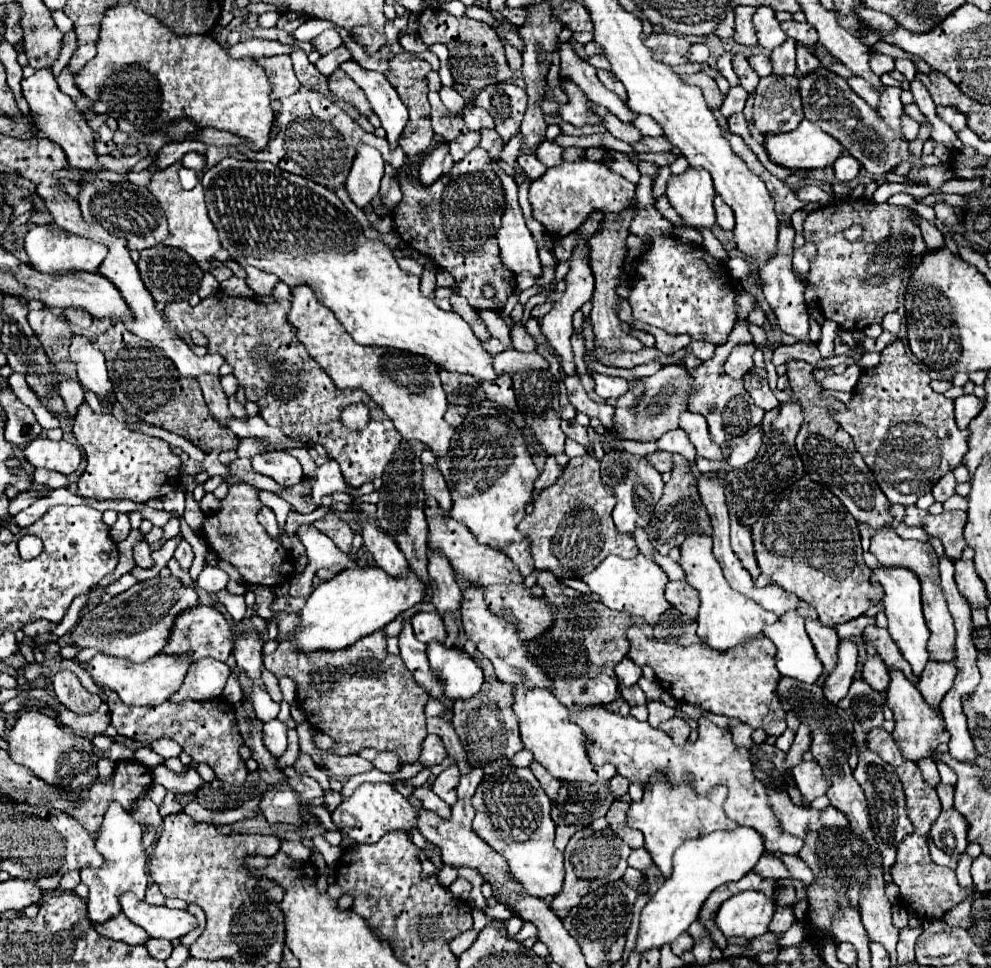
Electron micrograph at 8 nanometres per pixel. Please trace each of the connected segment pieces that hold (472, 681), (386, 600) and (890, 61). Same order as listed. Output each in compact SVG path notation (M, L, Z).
M428 642L426 652L432 670L444 680L446 698L472 698L480 690L484 674L466 652L462 654L454 646L444 646L442 642Z
M358 566L338 572L332 580L322 582L306 600L300 612L300 626L290 638L304 652L342 650L356 640L382 630L404 610L426 598L426 584L410 570L406 576L390 576L378 566Z
M872 50L872 52L870 52L870 66L872 66L872 70L874 70L878 76L882 76L882 74L894 70L894 58L884 56L884 54Z

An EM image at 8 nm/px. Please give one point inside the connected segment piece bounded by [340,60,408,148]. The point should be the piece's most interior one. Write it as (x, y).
(382, 97)

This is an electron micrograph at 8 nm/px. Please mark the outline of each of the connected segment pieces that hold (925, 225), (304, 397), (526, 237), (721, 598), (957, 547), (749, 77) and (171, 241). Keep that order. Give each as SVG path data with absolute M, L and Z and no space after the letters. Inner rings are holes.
M914 214L914 216L912 216L912 220L920 226L922 238L924 238L924 242L926 242L926 246L928 246L930 250L934 250L934 248L942 248L942 246L944 246L942 232L940 232L932 222L924 220L924 218L922 218L922 216L918 216L918 214Z
M216 292L198 306L178 302L168 304L164 310L170 330L178 336L192 334L194 330L202 332L208 338L208 352L218 352L234 366L234 376L244 386L246 398L258 404L266 424L278 426L292 440L324 446L328 456L340 464L346 484L360 488L382 476L402 436L376 402L370 404L372 422L368 422L364 430L352 432L340 426L340 410L344 410L346 404L372 402L372 398L362 390L336 388L334 380L298 342L296 328L288 322L288 312L288 300L262 304L252 298L232 298L226 292Z
M492 162L492 170L502 182L504 188L504 216L502 226L496 232L500 250L502 250L502 262L512 270L514 274L520 274L524 270L532 274L542 274L540 258L536 242L530 234L530 230L524 224L524 216L518 204L518 186L512 176L508 176L496 162Z
M690 534L680 544L680 568L686 574L686 582L700 594L700 614L698 614L698 636L714 650L726 652L742 642L748 642L752 636L760 634L764 626L774 624L778 616L764 610L758 602L738 594L724 578L718 560L712 554L712 536L708 534Z
M962 510L942 512L938 516L928 514L924 518L922 530L930 538L938 538L944 544L944 552L950 560L958 560L962 556L964 548L968 546L968 542L962 536L964 522L966 522L966 512L962 512Z
M736 54L734 60L732 60L732 64L734 64L734 72L736 72L736 76L740 78L740 86L742 86L748 94L752 94L752 92L756 90L756 86L758 86L760 76L750 68L748 58L746 58L744 54Z
M178 162L178 164L172 164L172 166L164 168L164 170L156 170L152 174L146 190L154 194L154 198L158 200L158 204L166 212L170 234L168 234L168 238L164 242L168 246L176 246L176 248L182 248L184 252L188 252L192 258L196 258L198 266L206 272L206 270L212 268L212 262L210 260L214 260L214 254L222 246L218 242L216 228L210 222L210 218L208 218L208 210L206 210L206 204L204 204L204 190L202 190L202 186L198 184L194 190L184 190L180 186L180 180L178 180L180 166L182 164Z

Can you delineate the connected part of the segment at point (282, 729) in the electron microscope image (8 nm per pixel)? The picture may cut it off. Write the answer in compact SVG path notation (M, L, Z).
M278 718L272 720L272 722L266 722L264 724L264 744L268 746L268 750L272 752L272 756L280 758L284 752L286 752L286 724L282 724Z

